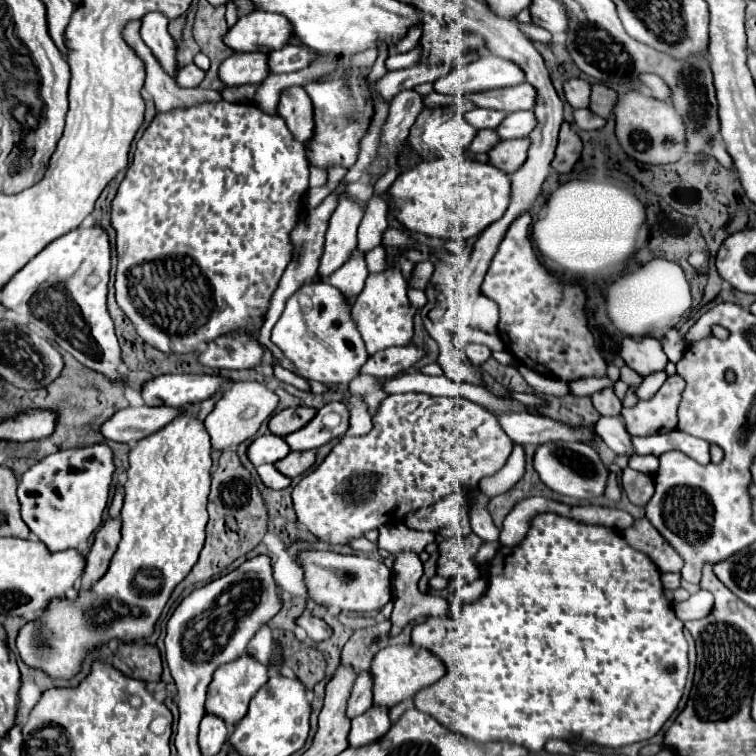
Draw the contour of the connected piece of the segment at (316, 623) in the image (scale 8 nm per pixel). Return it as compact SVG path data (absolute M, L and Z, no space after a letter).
M303 613L299 619L297 619L297 625L305 629L307 637L313 641L313 643L321 643L325 639L329 639L333 635L333 629L319 617L313 617L309 613Z

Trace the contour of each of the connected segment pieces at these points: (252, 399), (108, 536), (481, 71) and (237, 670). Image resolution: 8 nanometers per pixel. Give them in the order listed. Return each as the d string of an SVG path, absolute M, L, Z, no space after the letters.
M237 381L227 389L217 401L215 409L205 417L205 427L211 435L213 449L227 449L235 445L235 441L245 441L255 435L259 425L271 417L277 407L277 395L269 391L263 383L257 381Z
M107 519L103 527L97 531L91 553L87 555L87 567L83 571L79 591L91 591L91 587L107 573L111 557L115 555L121 539L119 529L121 529L119 519Z
M485 53L475 61L471 61L469 65L457 67L449 75L437 79L433 87L437 93L459 95L459 89L463 93L477 93L477 91L519 85L523 81L525 81L525 73L517 63Z
M249 653L241 655L239 659L235 659L233 663L225 663L221 665L215 673L213 673L213 681L209 685L209 691L207 691L207 703L205 703L205 709L207 713L215 713L219 715L221 719L225 719L227 725L235 725L247 711L249 707L249 701L251 697L259 691L261 685L267 683L267 665L259 663L255 657L251 657Z

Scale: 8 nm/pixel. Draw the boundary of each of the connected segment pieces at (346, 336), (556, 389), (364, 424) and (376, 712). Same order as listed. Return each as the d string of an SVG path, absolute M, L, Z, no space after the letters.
M325 281L305 283L295 291L271 331L271 341L283 351L287 359L293 361L297 373L305 379L315 379L319 383L349 383L357 377L359 367L367 361L367 351L351 315L351 305L337 287Z
M519 369L519 373L523 375L523 379L533 387L535 393L543 393L543 395L555 395L555 397L565 397L571 393L569 385L557 379L549 379L543 375L537 375L535 371L529 369Z
M351 396L348 400L350 412L348 435L363 436L372 429L372 417L367 411L367 405L361 396Z
M373 705L369 707L361 717L353 717L351 719L351 733L349 733L349 745L351 747L359 747L359 745L367 745L373 743L375 739L379 739L381 735L385 735L385 731L391 727L389 721L389 709Z

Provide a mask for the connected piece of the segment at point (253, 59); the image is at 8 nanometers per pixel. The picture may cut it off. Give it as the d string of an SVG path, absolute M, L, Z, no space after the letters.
M233 53L219 67L219 79L225 87L257 85L269 71L265 71L265 53Z

